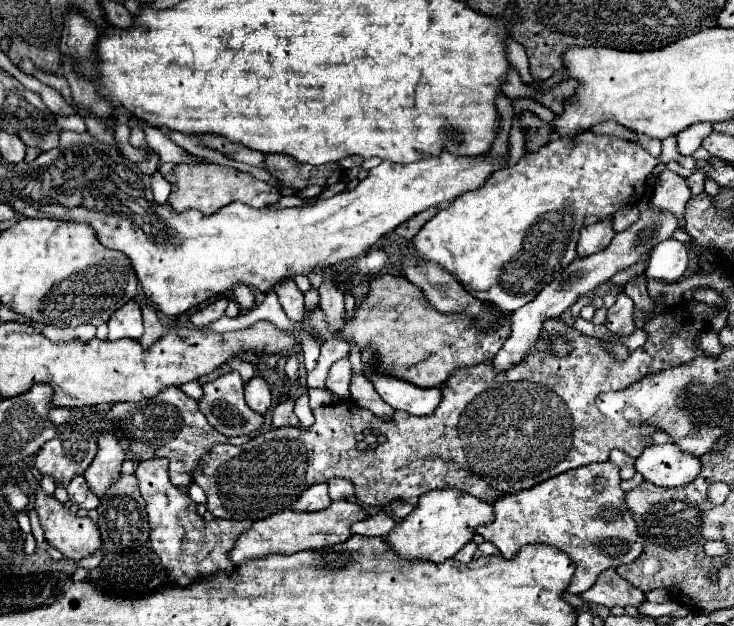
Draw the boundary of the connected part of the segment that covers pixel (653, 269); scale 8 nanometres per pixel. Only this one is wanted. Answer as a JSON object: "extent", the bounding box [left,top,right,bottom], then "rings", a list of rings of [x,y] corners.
{"extent":[645,240,689,284],"rings":[[[665,240],[653,248],[645,276],[661,280],[665,284],[679,282],[687,272],[687,264],[689,264],[687,246],[677,240]]]}

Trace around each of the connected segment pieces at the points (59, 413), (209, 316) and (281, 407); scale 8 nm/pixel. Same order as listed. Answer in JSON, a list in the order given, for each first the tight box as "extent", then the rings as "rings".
[{"extent":[51,406,75,424],"rings":[[[53,406],[53,412],[51,412],[51,420],[53,424],[65,424],[69,422],[69,418],[75,414],[75,408],[63,408],[63,406]]]},{"extent":[189,296,229,328],"rings":[[[223,296],[223,298],[219,298],[217,302],[211,302],[211,304],[207,304],[205,308],[201,308],[201,310],[193,312],[193,314],[189,316],[191,324],[193,324],[193,326],[197,326],[197,328],[205,328],[205,326],[209,326],[211,322],[219,320],[219,318],[223,316],[225,308],[227,308],[227,302],[229,302],[229,298],[225,298],[225,296]]]},{"extent":[273,402,297,428],"rings":[[[281,402],[273,410],[273,428],[285,428],[285,426],[297,426],[297,416],[293,414],[293,402]]]}]

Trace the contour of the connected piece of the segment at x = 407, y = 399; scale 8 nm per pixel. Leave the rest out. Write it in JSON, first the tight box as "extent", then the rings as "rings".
{"extent":[373,376,443,416],"rings":[[[373,376],[377,394],[395,410],[409,412],[413,416],[429,416],[443,400],[441,388],[417,388],[403,380],[389,380],[389,376]]]}

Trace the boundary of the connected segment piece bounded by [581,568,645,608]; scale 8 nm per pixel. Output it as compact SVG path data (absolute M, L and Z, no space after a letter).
M610 568L605 570L593 588L585 590L581 598L589 604L601 604L607 608L615 606L639 606L645 602L645 594L639 589L623 580L617 572Z

